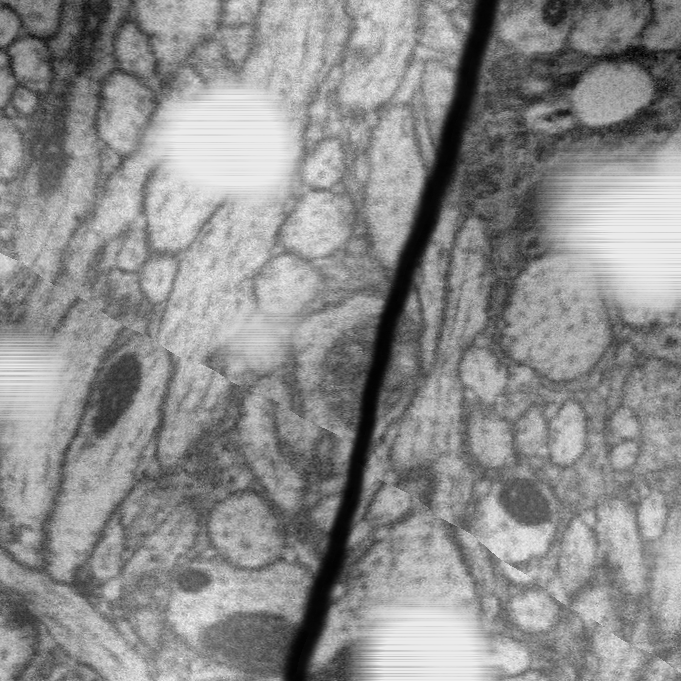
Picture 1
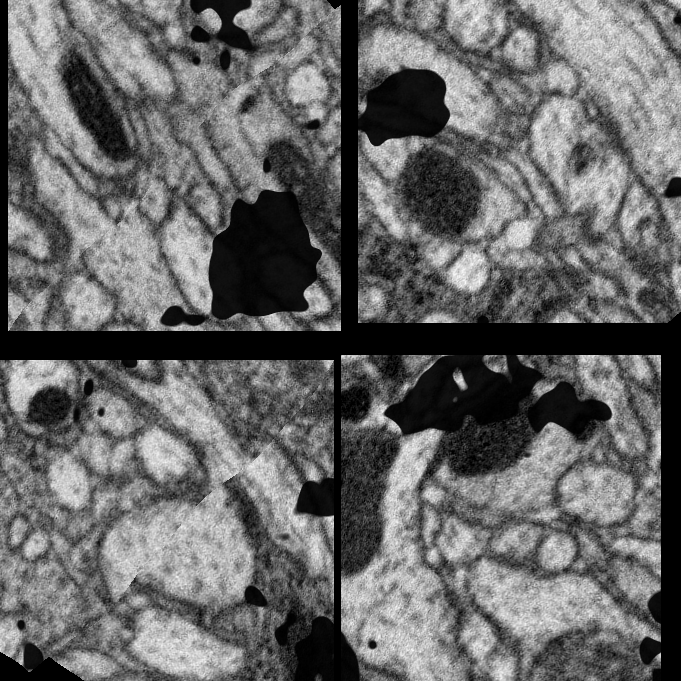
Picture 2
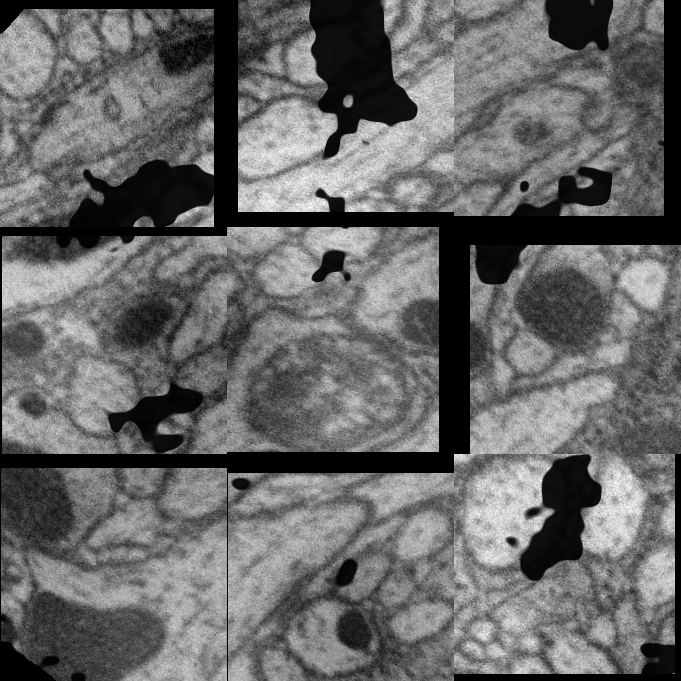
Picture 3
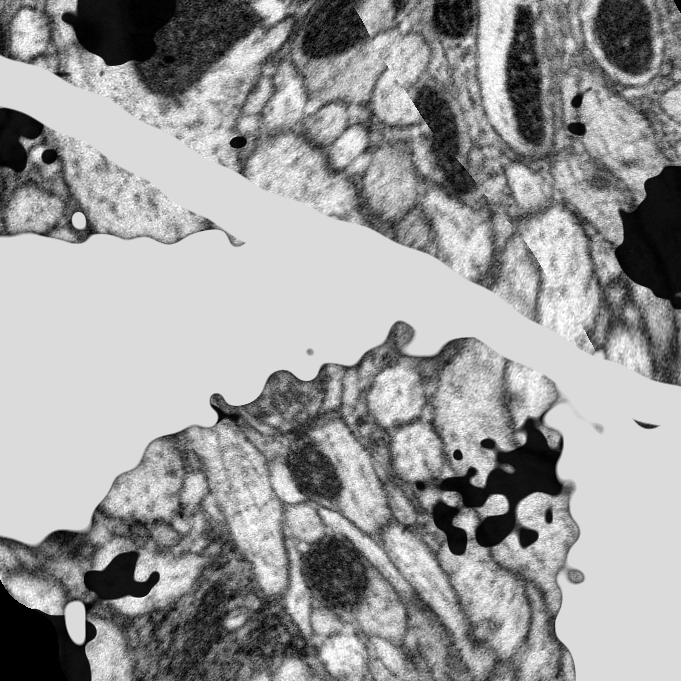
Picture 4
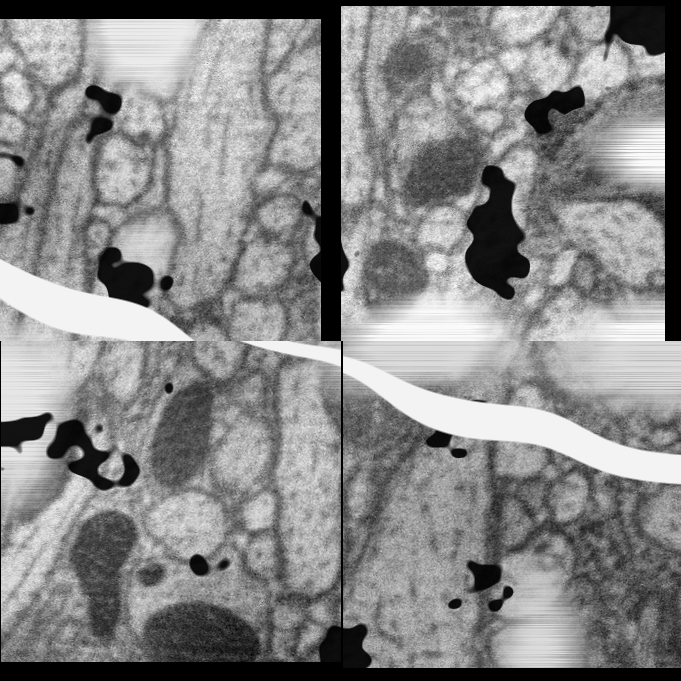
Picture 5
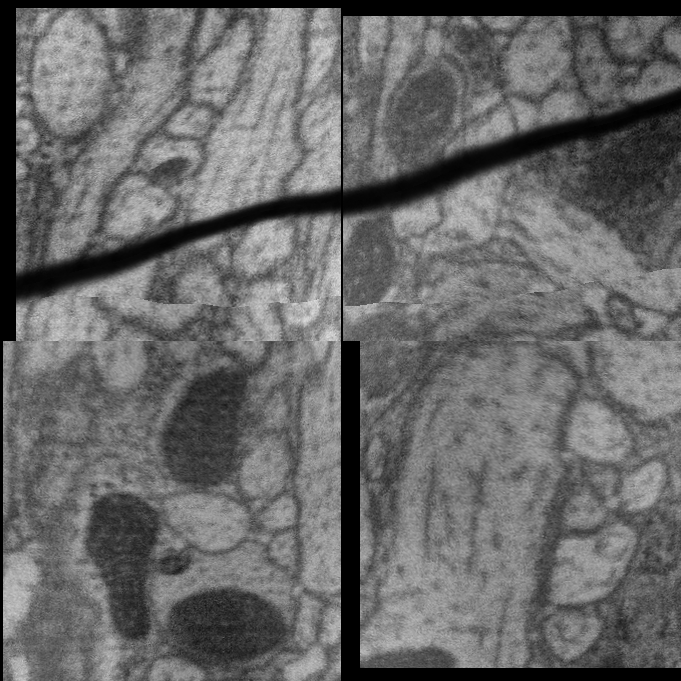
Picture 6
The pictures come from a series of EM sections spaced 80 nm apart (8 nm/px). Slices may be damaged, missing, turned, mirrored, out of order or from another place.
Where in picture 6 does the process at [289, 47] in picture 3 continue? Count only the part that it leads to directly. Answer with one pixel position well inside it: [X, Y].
[137, 211]

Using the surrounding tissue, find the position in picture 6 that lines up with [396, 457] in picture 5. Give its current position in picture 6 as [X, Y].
[416, 403]

